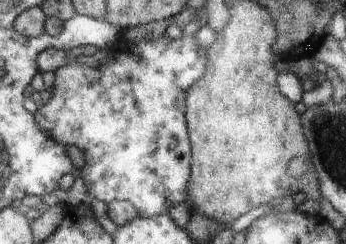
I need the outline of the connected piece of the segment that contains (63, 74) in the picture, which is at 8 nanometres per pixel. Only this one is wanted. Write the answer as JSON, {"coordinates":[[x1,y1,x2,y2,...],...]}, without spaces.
{"coordinates":[[182,33,179,39,167,39,167,35,163,34,157,39,151,38,151,43,145,45,144,41,138,43,139,47,128,47,129,53,125,51,127,57,119,55,119,63,125,63,129,65,129,69,119,69,119,79,117,79,117,71,113,69,111,73,101,73,101,71,93,71,93,67,87,65,65,65,54,72,55,79,51,91,51,98,47,103,43,104,41,108,34,113,35,121,37,125,44,130,53,140,58,141,60,144,66,146,75,146,83,152,85,157,85,165,77,172,81,176,81,179,85,181,85,187,87,187,87,195,90,195,92,199,97,201,103,201,103,203,109,204,113,201,129,201,135,209,137,209,138,215,141,217,153,217,153,215,159,215,168,211,174,205,186,202,188,197,188,181,189,181,189,165,191,165,191,145,189,145,189,139,187,139,187,125,185,125,185,93,193,83,197,83,205,69,207,69,207,49,203,47,194,35,185,35]]}

